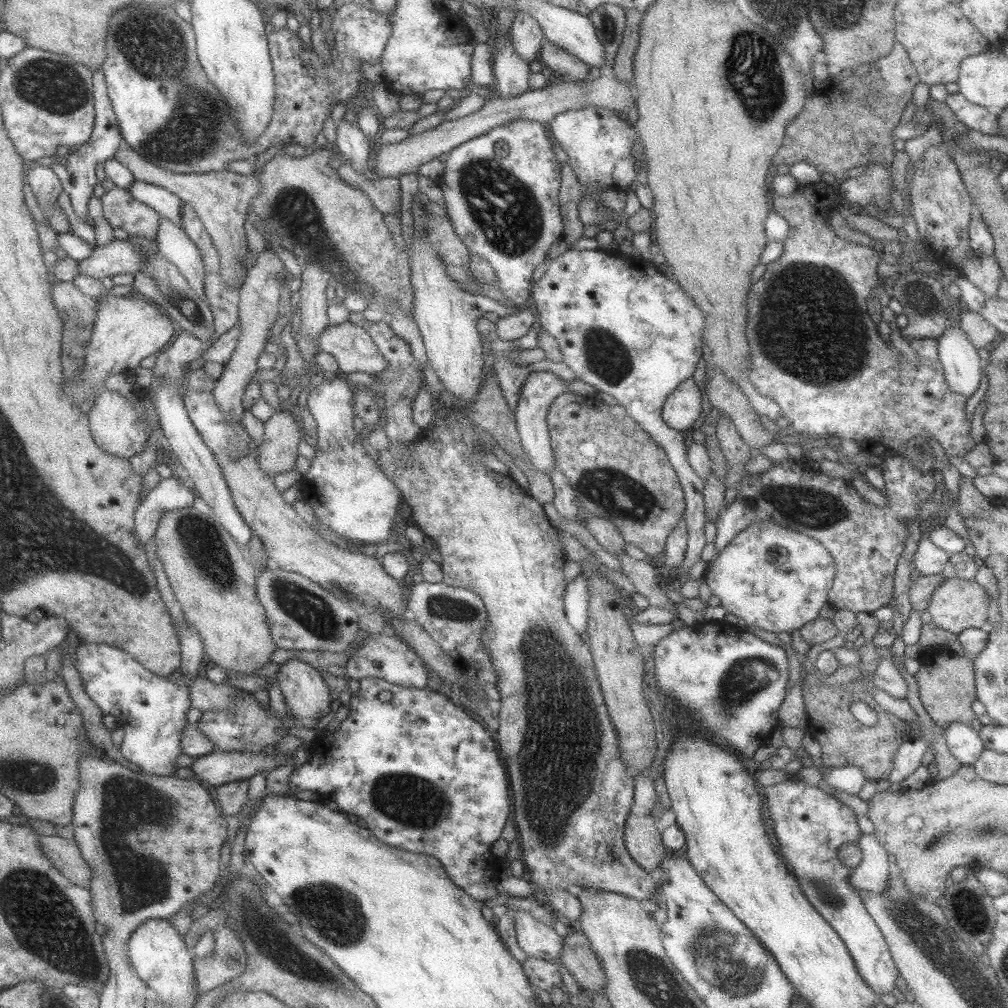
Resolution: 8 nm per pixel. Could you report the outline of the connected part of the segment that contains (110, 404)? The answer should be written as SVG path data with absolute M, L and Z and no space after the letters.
M104 389L96 397L94 404L93 411L86 415L89 432L99 449L124 459L128 459L145 449L148 437L147 427L143 423L143 419L139 417L139 413L135 411L135 405L131 401L127 401L119 393Z

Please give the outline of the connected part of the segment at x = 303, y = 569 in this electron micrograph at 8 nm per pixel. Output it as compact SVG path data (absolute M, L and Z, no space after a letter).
M253 450L249 456L241 456L233 462L224 460L220 462L220 466L235 509L249 525L251 534L261 539L268 561L276 568L309 578L352 608L362 607L368 612L379 610L389 616L412 619L407 612L401 583L397 583L397 579L383 571L380 559L333 545L329 539L313 531L295 513L292 505L283 501L281 493L273 486L273 480L263 475L255 454Z

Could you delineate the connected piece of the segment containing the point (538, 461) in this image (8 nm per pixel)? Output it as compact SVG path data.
M549 371L531 372L525 378L523 386L519 386L519 400L517 400L517 406L513 413L516 430L527 460L531 462L531 466L535 466L536 472L543 475L549 476L552 472L551 468L555 464L546 423L547 409L555 397L567 392L571 392L568 382L561 380Z

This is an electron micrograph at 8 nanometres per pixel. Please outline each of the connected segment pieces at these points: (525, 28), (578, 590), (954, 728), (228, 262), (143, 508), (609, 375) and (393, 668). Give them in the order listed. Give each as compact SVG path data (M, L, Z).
M517 12L511 22L511 46L519 58L527 64L538 58L541 40L544 38L541 28L529 14Z
M582 572L567 582L564 588L564 613L575 632L586 631L586 607L589 603L587 580Z
M959 722L949 723L943 729L948 752L961 765L972 765L984 750L978 732Z
M127 145L117 148L113 158L123 163L131 171L134 180L165 188L168 192L175 194L183 203L191 206L218 253L218 276L223 280L225 286L239 289L241 284L244 284L244 279L246 278L244 261L248 254L243 225L249 204L260 192L261 184L257 182L257 175L259 175L261 164L257 166L257 170L254 166L254 172L247 175L228 170L201 174L179 174L155 166L151 161L128 148Z
M171 477L160 479L133 512L137 545L145 550L144 545L154 534L161 514L191 506L195 497L195 492L186 481L180 482Z
M567 249L550 260L540 280L532 283L530 295L539 314L539 326L553 336L561 353L561 360L573 372L575 379L590 384L604 398L622 406L627 414L665 451L684 494L685 530L687 540L685 558L675 577L689 578L690 566L697 562L706 544L703 526L706 513L702 499L703 482L693 473L686 455L683 437L669 428L661 418L661 406L683 380L691 378L695 364L703 354L703 313L693 299L681 289L677 281L666 278L649 259L635 258L618 250Z
M389 630L380 633L367 634L363 646L351 656L345 664L348 679L377 678L390 684L404 688L425 688L427 683L426 667L421 658L404 641L395 638Z

